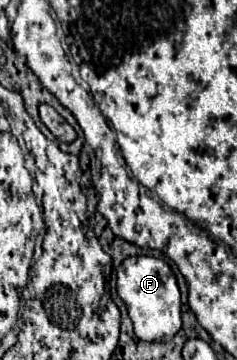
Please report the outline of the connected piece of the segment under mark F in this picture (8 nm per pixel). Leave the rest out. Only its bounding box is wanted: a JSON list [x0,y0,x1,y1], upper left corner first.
[116,257,180,341]

